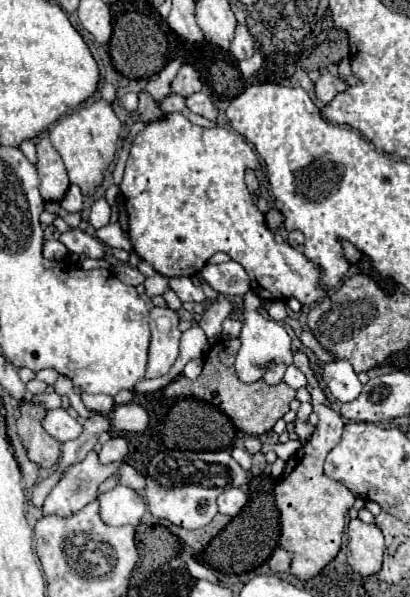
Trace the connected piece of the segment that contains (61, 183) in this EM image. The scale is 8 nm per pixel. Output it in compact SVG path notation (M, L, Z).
M38 138L36 150L38 150L36 168L38 168L38 176L40 176L40 194L46 202L48 200L60 202L70 186L64 162L48 138Z

